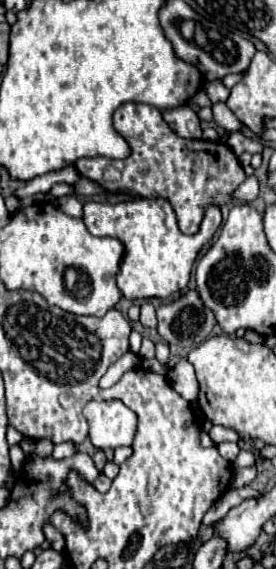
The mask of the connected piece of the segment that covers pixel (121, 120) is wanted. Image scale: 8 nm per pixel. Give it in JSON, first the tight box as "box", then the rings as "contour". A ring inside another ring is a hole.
{"box":[75,103,245,235],"contour":[[[125,103],[121,105],[115,115],[115,129],[121,133],[121,137],[127,141],[131,147],[131,155],[123,161],[115,159],[103,159],[103,157],[93,157],[93,159],[79,159],[75,163],[77,171],[83,177],[89,177],[103,185],[107,191],[127,191],[133,193],[135,197],[165,197],[173,205],[173,211],[177,215],[179,229],[187,235],[197,233],[201,219],[203,219],[203,209],[211,203],[215,205],[225,205],[233,197],[231,193],[245,181],[245,171],[239,165],[239,159],[233,155],[233,151],[227,145],[221,143],[211,143],[211,141],[187,141],[181,137],[175,137],[171,133],[169,125],[163,121],[161,113],[151,107],[151,105],[141,105],[141,103]],[[107,167],[115,167],[121,171],[119,181],[105,181],[103,171]]]}

